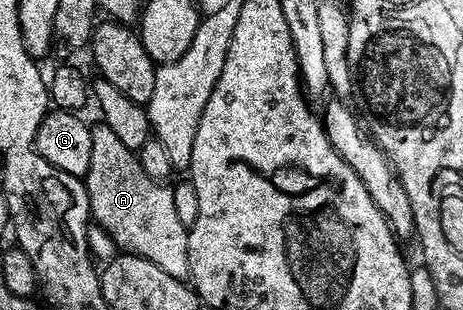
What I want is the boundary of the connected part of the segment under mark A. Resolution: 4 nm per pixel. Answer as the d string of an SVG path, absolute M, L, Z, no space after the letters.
M104 125L92 128L91 165L85 174L91 219L115 241L122 252L155 261L159 269L176 279L189 279L186 220L181 220L177 203L164 182L147 177L140 158L111 129Z

